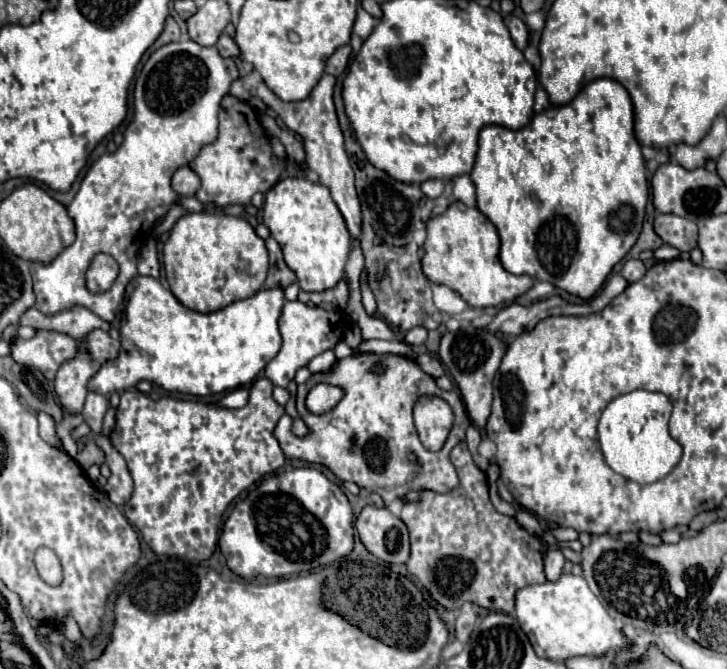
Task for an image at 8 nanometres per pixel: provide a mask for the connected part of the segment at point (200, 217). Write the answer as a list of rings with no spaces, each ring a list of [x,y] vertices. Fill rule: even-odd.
[[[198,212],[182,216],[164,244],[164,270],[172,294],[190,310],[216,312],[256,294],[266,280],[268,250],[254,228],[236,216]]]

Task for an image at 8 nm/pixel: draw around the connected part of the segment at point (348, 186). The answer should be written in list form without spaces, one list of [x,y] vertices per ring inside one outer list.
[[[324,74],[320,78],[318,86],[312,90],[312,94],[306,100],[300,100],[300,102],[282,102],[280,98],[276,98],[268,90],[268,86],[264,82],[258,86],[258,94],[256,96],[260,96],[260,100],[282,118],[282,122],[288,126],[288,130],[298,132],[302,136],[308,168],[312,172],[316,172],[318,182],[324,184],[330,190],[332,200],[336,202],[338,210],[342,212],[352,238],[356,238],[360,234],[360,222],[362,222],[360,218],[362,216],[360,216],[360,202],[358,202],[356,188],[354,188],[354,170],[352,170],[350,160],[346,156],[344,136],[342,136],[340,126],[338,126],[338,118],[336,118],[336,110],[334,110],[334,100],[332,100],[334,82],[336,82],[334,76]]]

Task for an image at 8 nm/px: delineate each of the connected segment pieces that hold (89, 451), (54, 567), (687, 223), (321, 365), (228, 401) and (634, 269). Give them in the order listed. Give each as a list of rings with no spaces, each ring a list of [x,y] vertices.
[[[88,440],[86,442],[86,448],[76,456],[76,462],[84,468],[84,470],[88,470],[92,464],[102,464],[104,462],[104,452],[96,446],[96,442],[94,440]]]
[[[40,548],[36,552],[36,568],[38,568],[38,574],[42,576],[44,582],[48,582],[48,584],[62,582],[62,566],[60,566],[58,556],[52,550]]]
[[[656,214],[654,230],[662,238],[664,244],[680,252],[690,252],[692,248],[696,248],[698,226],[694,220],[680,218],[674,214]]]
[[[326,350],[324,354],[318,354],[318,356],[308,364],[308,368],[310,368],[310,372],[328,372],[328,370],[332,370],[334,364],[336,364],[334,352],[332,352],[332,350]]]
[[[238,388],[238,390],[232,390],[232,392],[224,394],[222,398],[210,402],[210,404],[224,406],[224,408],[242,408],[246,402],[248,402],[248,390],[246,388]]]
[[[628,260],[622,268],[622,276],[628,280],[628,282],[638,282],[644,274],[646,274],[646,264],[642,260]]]

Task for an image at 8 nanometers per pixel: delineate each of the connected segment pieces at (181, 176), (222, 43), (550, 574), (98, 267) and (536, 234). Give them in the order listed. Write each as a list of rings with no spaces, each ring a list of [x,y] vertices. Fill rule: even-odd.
[[[180,166],[172,176],[172,188],[180,196],[194,196],[196,190],[200,188],[200,178],[196,178],[196,174],[188,170],[188,166]]]
[[[222,34],[222,36],[218,38],[216,48],[218,48],[220,56],[224,56],[224,58],[230,58],[230,56],[238,56],[238,54],[240,54],[240,50],[238,50],[236,42],[234,42],[228,34]]]
[[[548,550],[544,556],[544,571],[547,580],[558,580],[564,566],[564,555],[560,550]]]
[[[98,254],[88,270],[88,288],[92,292],[104,292],[112,286],[112,282],[116,280],[118,274],[118,266],[112,260],[112,256],[108,254]]]
[[[598,78],[570,104],[550,106],[520,130],[486,126],[478,138],[478,154],[470,178],[476,186],[478,210],[498,230],[500,262],[504,270],[510,274],[528,274],[588,300],[604,284],[614,264],[636,244],[648,202],[646,168],[640,144],[634,138],[634,110],[626,88],[616,80]],[[620,208],[628,208],[628,212],[634,214],[628,226],[622,226],[628,230],[608,230],[610,216],[616,218]]]

